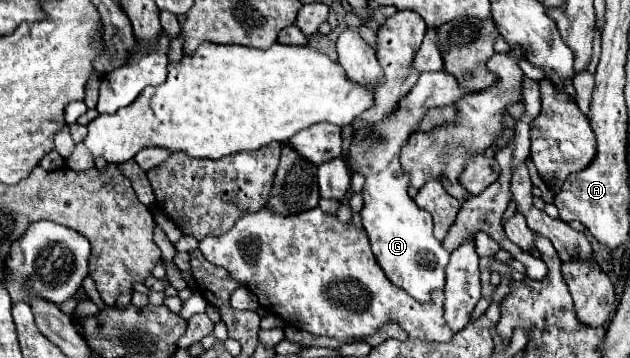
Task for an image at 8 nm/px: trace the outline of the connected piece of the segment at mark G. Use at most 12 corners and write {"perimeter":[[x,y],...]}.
{"perimeter":[[420,74],[396,112],[354,132],[360,216],[388,280],[418,302],[450,254],[408,196],[400,150],[430,108],[470,92]]}

